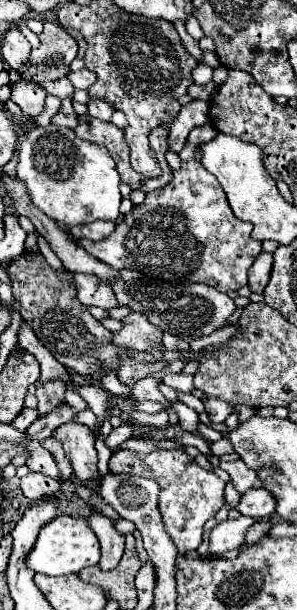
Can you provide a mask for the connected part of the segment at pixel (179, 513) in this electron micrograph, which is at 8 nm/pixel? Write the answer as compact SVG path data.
M181 448L155 450L151 454L143 454L137 450L119 450L113 452L113 456L109 458L109 470L113 474L137 474L159 484L159 512L163 516L165 532L175 542L179 556L183 556L185 550L193 550L201 544L205 522L213 518L225 502L225 482L213 470L199 468L195 460Z

